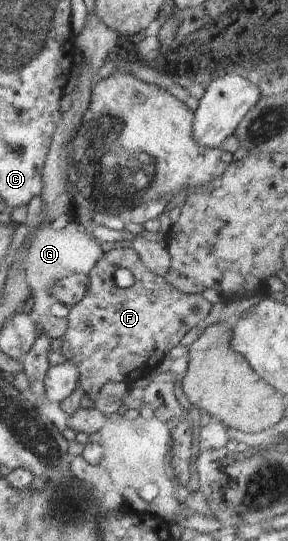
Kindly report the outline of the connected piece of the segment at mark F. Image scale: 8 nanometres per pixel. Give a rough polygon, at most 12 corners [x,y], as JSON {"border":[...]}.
{"border":[[106,249],[59,351],[93,401],[151,377],[211,312]]}

